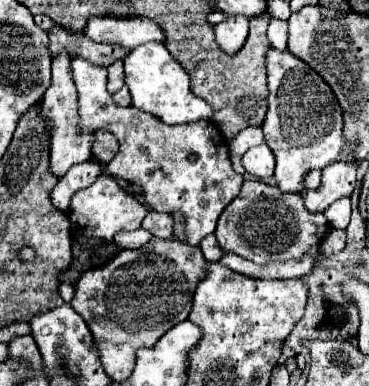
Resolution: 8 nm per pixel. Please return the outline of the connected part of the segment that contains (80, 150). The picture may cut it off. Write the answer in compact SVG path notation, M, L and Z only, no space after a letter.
M66 51L58 53L52 59L52 85L44 93L38 113L48 123L48 131L50 131L50 171L58 179L62 179L64 173L68 173L68 169L72 165L84 163L84 161L94 157L92 155L94 133L78 129L78 95L74 91L74 81L72 81L72 73L70 73L70 55Z

